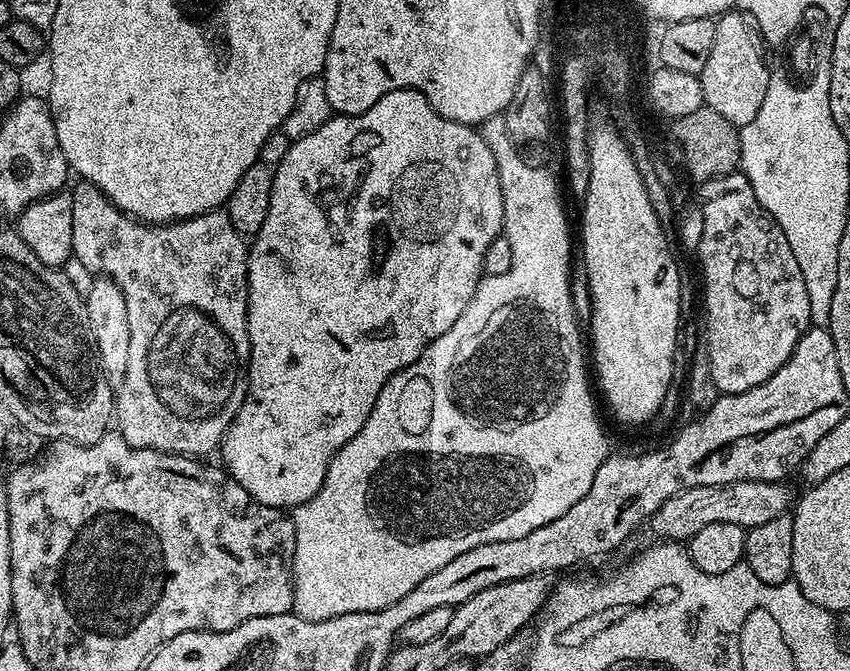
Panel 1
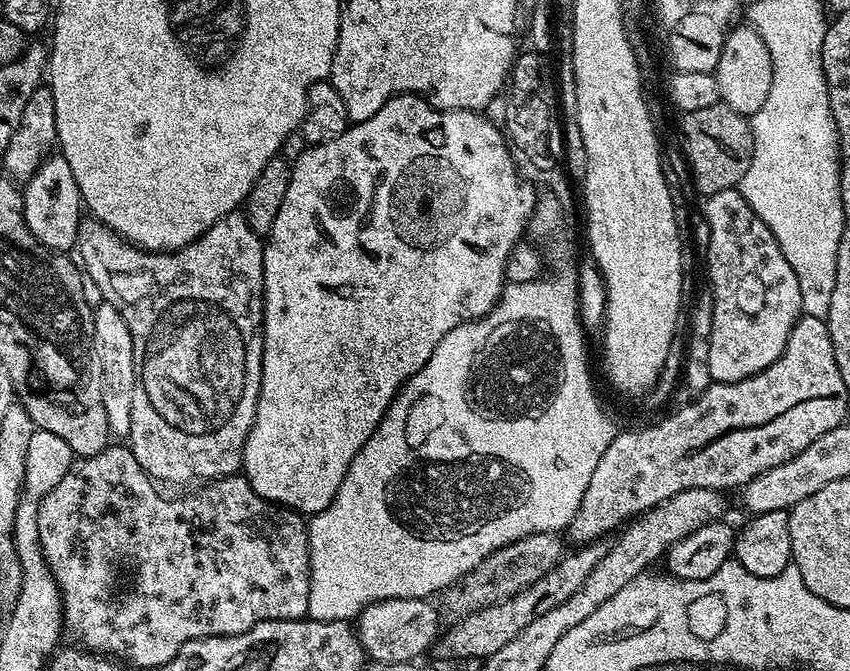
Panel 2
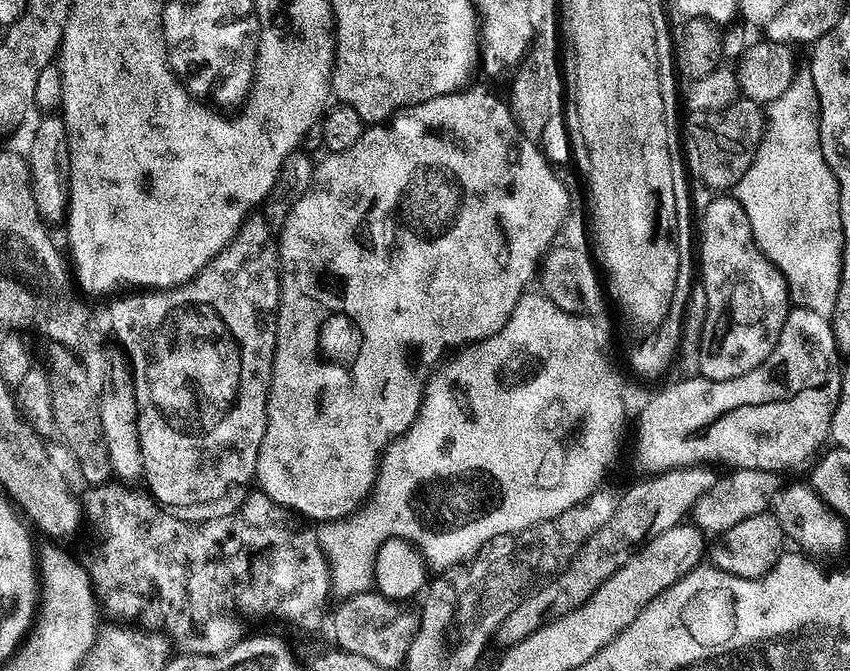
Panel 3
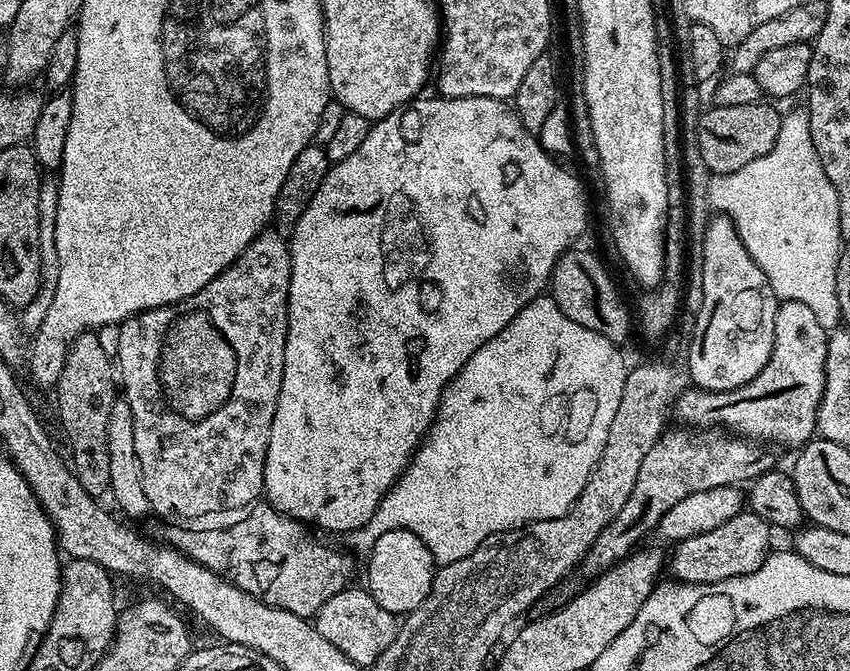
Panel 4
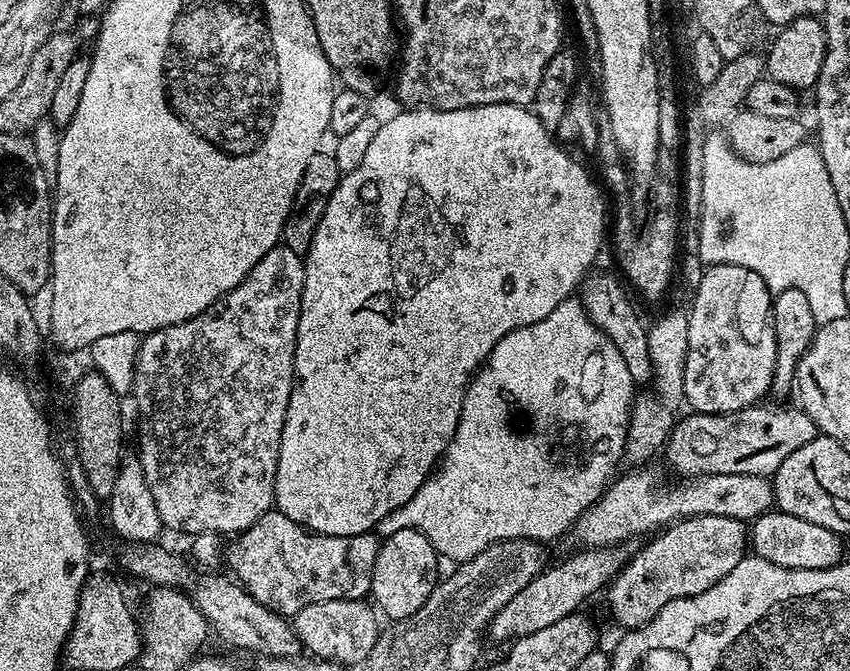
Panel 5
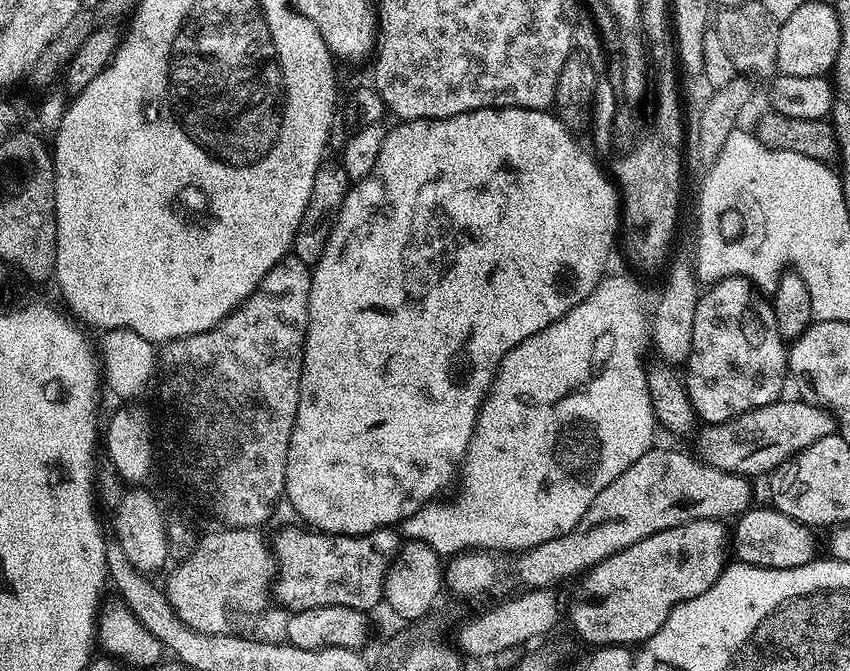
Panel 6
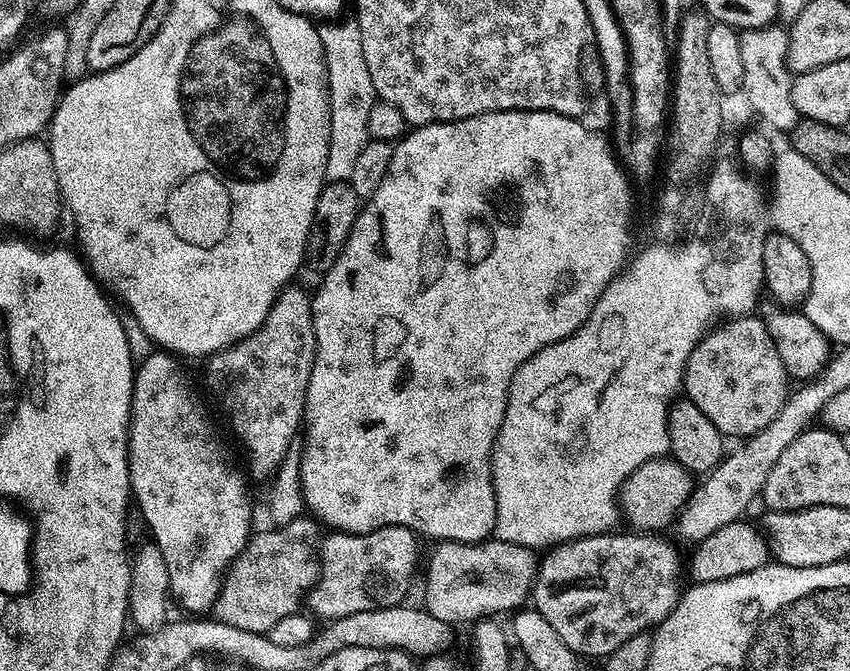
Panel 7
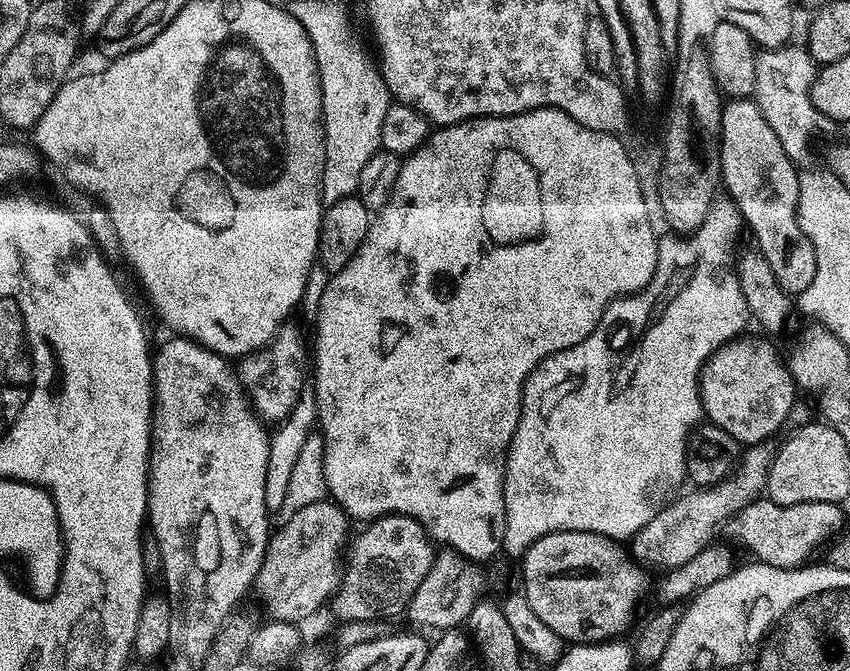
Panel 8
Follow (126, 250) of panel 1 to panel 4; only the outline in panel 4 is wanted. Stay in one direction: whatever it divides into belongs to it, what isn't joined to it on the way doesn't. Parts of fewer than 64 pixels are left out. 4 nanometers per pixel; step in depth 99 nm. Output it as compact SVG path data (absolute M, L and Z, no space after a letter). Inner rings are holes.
M265 230L254 238L254 242L242 250L242 254L222 274L218 274L198 294L194 294L185 300L179 300L176 304L167 304L162 308L151 308L149 312L137 312L128 317L123 324L119 325L120 337L116 340L116 352L114 348L114 360L118 365L118 380L122 385L123 399L128 401L132 417L134 418L134 446L138 449L138 462L142 462L142 486L146 486L146 498L148 507L153 513L160 516L177 516L180 522L196 522L199 516L212 516L215 512L228 512L231 508L244 508L255 505L265 495L264 491L264 463L266 462L266 450L270 442L270 426L274 422L274 410L278 406L278 394L282 386L282 366L284 365L284 351L286 350L286 330L288 329L288 295L290 294L290 270L292 269L292 255L288 249L289 241L281 233L275 230Z

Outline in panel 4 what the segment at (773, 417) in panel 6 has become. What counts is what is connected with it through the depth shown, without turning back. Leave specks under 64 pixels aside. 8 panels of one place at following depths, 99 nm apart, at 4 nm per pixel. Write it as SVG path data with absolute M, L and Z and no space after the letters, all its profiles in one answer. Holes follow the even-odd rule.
M668 430L658 442L654 442L650 454L646 454L642 461L642 470L638 470L638 482L634 482L634 490L630 490L626 506L614 514L606 530L598 534L594 546L584 555L582 568L589 572L589 577L599 576L631 555L643 536L651 537L655 533L662 514L666 514L670 506L682 502L682 498L690 498L690 494L698 490L743 485L743 480L751 482L761 472L773 467L771 454L763 452L768 450L742 436L725 434L720 430L711 434L688 435L692 436L675 436L672 430Z

